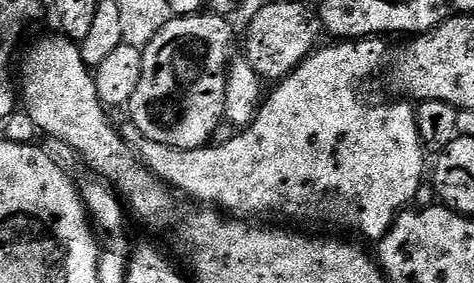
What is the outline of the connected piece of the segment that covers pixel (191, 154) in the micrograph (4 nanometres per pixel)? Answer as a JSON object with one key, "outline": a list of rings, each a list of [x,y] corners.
{"outline":[[[364,37],[358,41],[329,43],[333,45],[327,46],[326,49],[318,48],[310,53],[292,73],[288,73],[286,77],[282,77],[280,81],[276,82],[270,88],[273,89],[270,93],[268,90],[267,96],[260,102],[260,108],[254,121],[248,128],[242,128],[237,133],[238,137],[233,137],[230,141],[223,142],[222,145],[210,143],[199,149],[167,147],[167,143],[155,143],[155,139],[147,139],[147,135],[143,135],[132,121],[125,122],[125,125],[122,124],[119,132],[127,143],[128,149],[136,155],[141,164],[146,165],[157,176],[158,181],[174,190],[182,189],[187,196],[194,197],[197,203],[216,207],[238,219],[261,219],[257,217],[263,216],[264,213],[270,213],[273,217],[286,217],[289,221],[310,221],[313,225],[338,225],[341,229],[350,229],[351,232],[366,237],[370,243],[376,243],[381,240],[383,235],[387,235],[387,231],[393,226],[397,214],[414,204],[416,193],[423,186],[427,177],[427,165],[425,169],[427,150],[421,144],[416,108],[408,100],[384,101],[383,98],[376,97],[372,93],[372,81],[380,75],[381,68],[384,67],[385,60],[389,57],[389,49],[384,43],[385,41],[380,37]]]}

